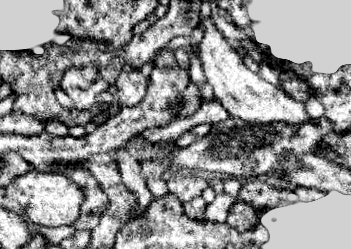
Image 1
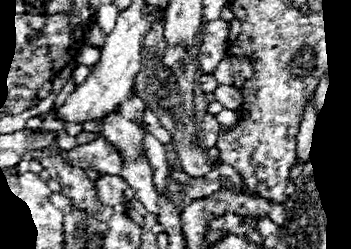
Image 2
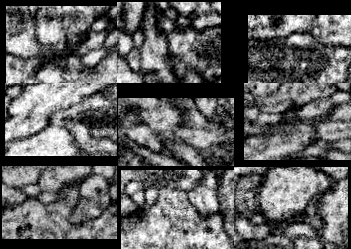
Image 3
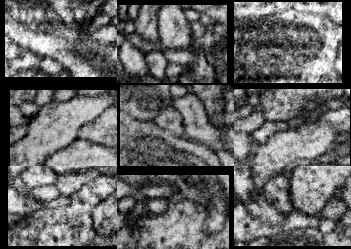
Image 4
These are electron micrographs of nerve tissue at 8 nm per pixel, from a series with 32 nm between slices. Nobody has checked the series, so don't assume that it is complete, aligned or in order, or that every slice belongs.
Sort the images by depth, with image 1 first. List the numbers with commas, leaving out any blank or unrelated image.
1, 2, 3, 4

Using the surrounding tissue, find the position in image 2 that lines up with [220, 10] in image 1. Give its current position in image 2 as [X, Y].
[31, 108]

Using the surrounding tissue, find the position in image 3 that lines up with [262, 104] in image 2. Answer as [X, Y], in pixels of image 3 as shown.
[129, 236]

